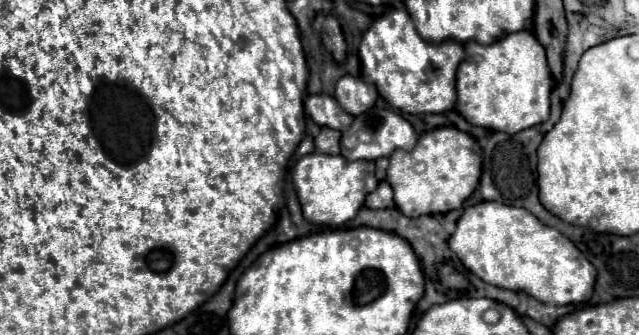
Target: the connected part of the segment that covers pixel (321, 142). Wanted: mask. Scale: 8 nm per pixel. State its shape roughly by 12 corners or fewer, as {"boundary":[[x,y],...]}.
{"boundary":[[321,128],[315,138],[317,152],[339,154],[341,132]]}

